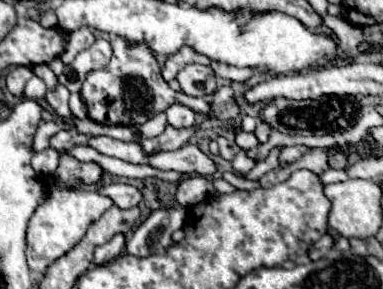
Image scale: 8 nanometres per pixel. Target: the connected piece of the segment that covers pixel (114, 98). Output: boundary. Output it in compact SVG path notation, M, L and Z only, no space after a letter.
M108 35L106 39L112 45L112 59L104 69L90 71L80 91L80 97L92 121L102 123L102 125L124 125L124 127L142 125L154 115L166 111L174 103L180 103L200 115L210 113L210 101L196 99L186 93L170 89L170 85L160 75L160 65L156 63L152 51L144 43L130 45L122 37L116 37L116 35Z

